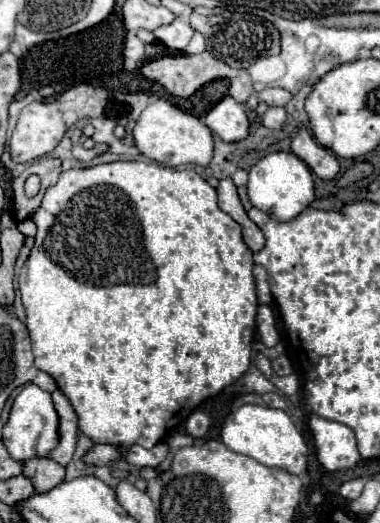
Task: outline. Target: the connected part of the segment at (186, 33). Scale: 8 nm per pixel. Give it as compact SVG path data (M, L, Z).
M176 18L176 22L162 26L158 30L154 30L154 36L158 42L162 42L170 52L182 52L186 48L186 44L190 42L194 30L190 28L188 22Z

